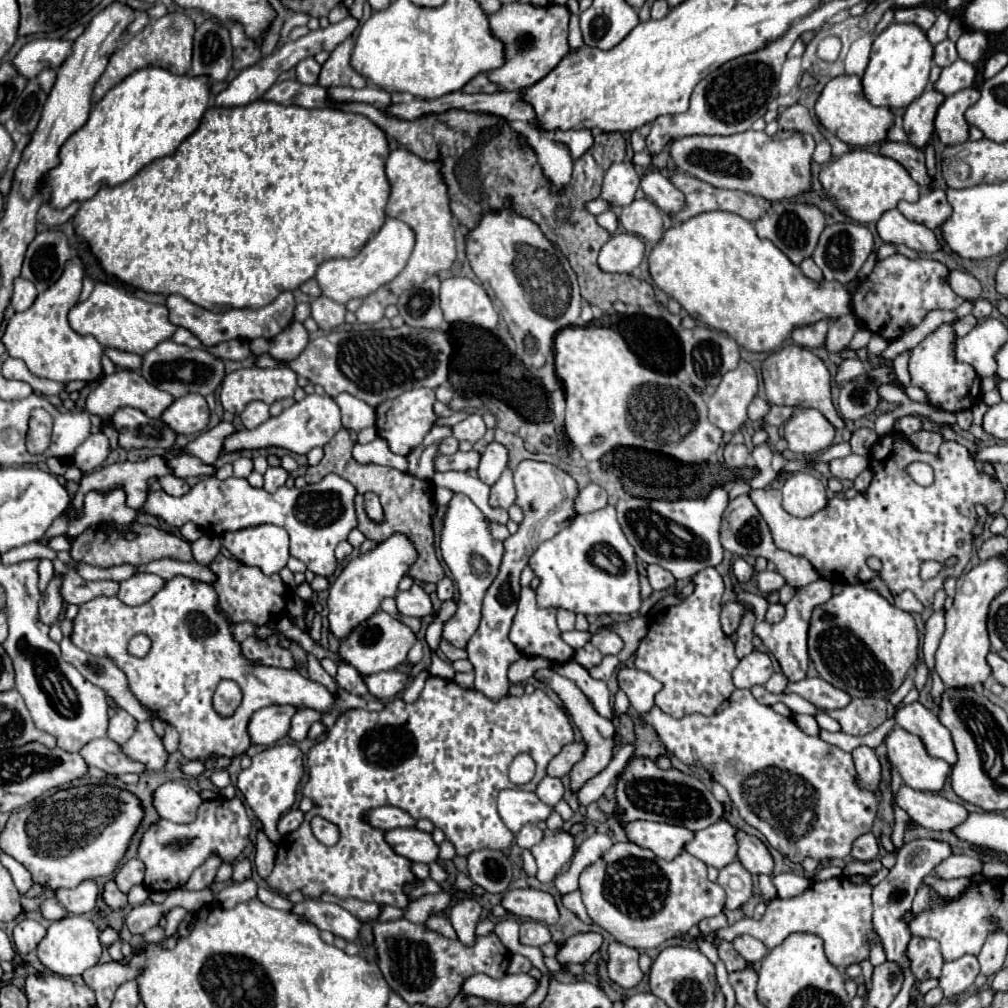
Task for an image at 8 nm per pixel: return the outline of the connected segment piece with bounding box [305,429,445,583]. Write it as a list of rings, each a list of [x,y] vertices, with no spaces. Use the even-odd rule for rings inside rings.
[[[341,429],[339,433],[335,433],[335,437],[323,447],[325,455],[319,461],[319,465],[307,469],[307,473],[305,473],[307,483],[317,483],[329,473],[335,473],[335,475],[347,479],[357,489],[357,497],[355,497],[355,509],[357,509],[357,521],[359,521],[357,529],[367,539],[377,541],[377,543],[385,541],[393,533],[405,533],[415,543],[415,549],[419,553],[417,561],[409,569],[409,575],[415,581],[421,581],[421,583],[437,583],[437,581],[441,581],[445,577],[445,573],[443,573],[443,567],[441,567],[441,563],[437,559],[437,553],[435,553],[433,517],[435,517],[437,509],[435,509],[435,501],[433,501],[433,485],[431,485],[431,481],[417,479],[411,473],[403,473],[403,471],[387,467],[387,465],[375,465],[375,463],[365,463],[363,465],[363,463],[357,463],[353,459],[353,455],[351,455],[351,449],[353,449],[353,443],[349,439],[349,431]],[[367,491],[377,493],[379,499],[381,499],[381,505],[385,509],[385,519],[387,521],[381,527],[375,525],[373,521],[369,521],[369,517],[363,511],[363,493],[367,493]]]

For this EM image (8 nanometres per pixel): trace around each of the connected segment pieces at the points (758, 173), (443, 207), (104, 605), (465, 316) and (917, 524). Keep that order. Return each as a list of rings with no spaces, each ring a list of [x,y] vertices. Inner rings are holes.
[[[743,131],[737,135],[729,137],[683,137],[673,141],[671,145],[671,157],[679,171],[689,173],[697,179],[703,179],[705,183],[711,183],[713,187],[719,189],[737,189],[749,195],[759,195],[767,201],[783,201],[783,199],[793,199],[803,193],[813,191],[813,181],[811,181],[811,157],[815,151],[815,139],[811,135],[801,135],[799,132],[779,131],[775,137],[769,137],[765,131]]]
[[[397,149],[387,159],[387,179],[391,183],[391,195],[385,207],[387,217],[395,217],[405,221],[415,231],[415,249],[403,267],[403,271],[391,281],[367,295],[361,307],[355,311],[359,323],[377,323],[387,305],[397,303],[399,295],[413,285],[423,283],[431,275],[445,271],[455,261],[455,231],[453,231],[453,215],[449,211],[449,195],[447,187],[441,181],[439,165],[433,161],[421,161],[417,155]]]
[[[177,575],[169,581],[165,581],[165,585],[147,603],[143,603],[139,607],[127,607],[117,597],[95,597],[95,599],[83,603],[79,607],[77,617],[73,620],[71,641],[85,653],[107,655],[115,661],[115,665],[127,675],[133,695],[145,707],[149,707],[149,711],[155,717],[167,721],[169,725],[173,725],[179,731],[179,735],[181,735],[179,751],[187,759],[201,759],[203,761],[209,755],[211,757],[215,757],[215,755],[225,755],[225,757],[243,755],[251,744],[247,733],[247,723],[251,721],[251,715],[255,711],[259,711],[267,705],[273,705],[273,703],[287,705],[289,703],[295,707],[315,707],[317,711],[325,713],[335,701],[333,693],[329,693],[323,685],[301,677],[295,669],[287,671],[287,669],[275,669],[275,667],[253,667],[249,661],[245,661],[239,653],[239,643],[235,643],[231,637],[231,629],[229,629],[227,619],[217,611],[215,589],[209,583],[203,583],[203,581],[197,581],[191,577],[183,577],[183,575]],[[139,633],[143,633],[151,639],[151,651],[143,659],[131,657],[127,653],[129,639]],[[223,679],[235,681],[243,691],[243,701],[241,701],[239,709],[235,711],[235,715],[229,719],[219,717],[211,705],[211,697],[215,693],[215,687]]]
[[[467,277],[441,281],[441,309],[447,323],[471,323],[493,329],[499,319],[485,289]]]
[[[891,433],[873,445],[869,459],[873,481],[865,493],[859,493],[855,499],[833,497],[823,511],[805,519],[793,517],[781,507],[779,489],[755,489],[749,497],[767,521],[775,545],[805,557],[823,579],[841,585],[867,583],[875,577],[867,567],[867,559],[877,557],[883,563],[879,577],[893,595],[913,591],[925,607],[931,607],[935,591],[943,587],[943,579],[959,577],[969,563],[971,529],[977,523],[975,505],[981,503],[995,515],[1005,499],[1003,487],[999,481],[981,473],[969,451],[955,441],[943,441],[939,453],[931,455],[917,451],[903,435]],[[913,461],[925,461],[935,469],[933,485],[921,487],[909,477],[907,465]],[[959,541],[963,541],[963,547],[957,545]],[[951,557],[957,557],[957,563],[943,567],[931,581],[919,577],[923,561],[933,559],[945,563]]]

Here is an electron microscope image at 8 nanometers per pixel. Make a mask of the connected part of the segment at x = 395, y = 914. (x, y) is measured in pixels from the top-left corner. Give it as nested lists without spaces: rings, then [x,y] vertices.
[[[385,905],[381,907],[381,913],[379,913],[379,919],[377,921],[390,921],[403,918],[403,911],[397,907],[391,907],[391,905]]]

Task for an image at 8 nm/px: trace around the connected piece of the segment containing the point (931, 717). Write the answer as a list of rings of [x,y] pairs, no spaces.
[[[919,701],[897,709],[893,719],[899,727],[921,737],[925,743],[925,749],[931,757],[939,757],[939,759],[947,761],[949,765],[953,765],[957,761],[951,733],[939,723],[939,717],[933,711],[929,711],[927,707],[923,707]]]

